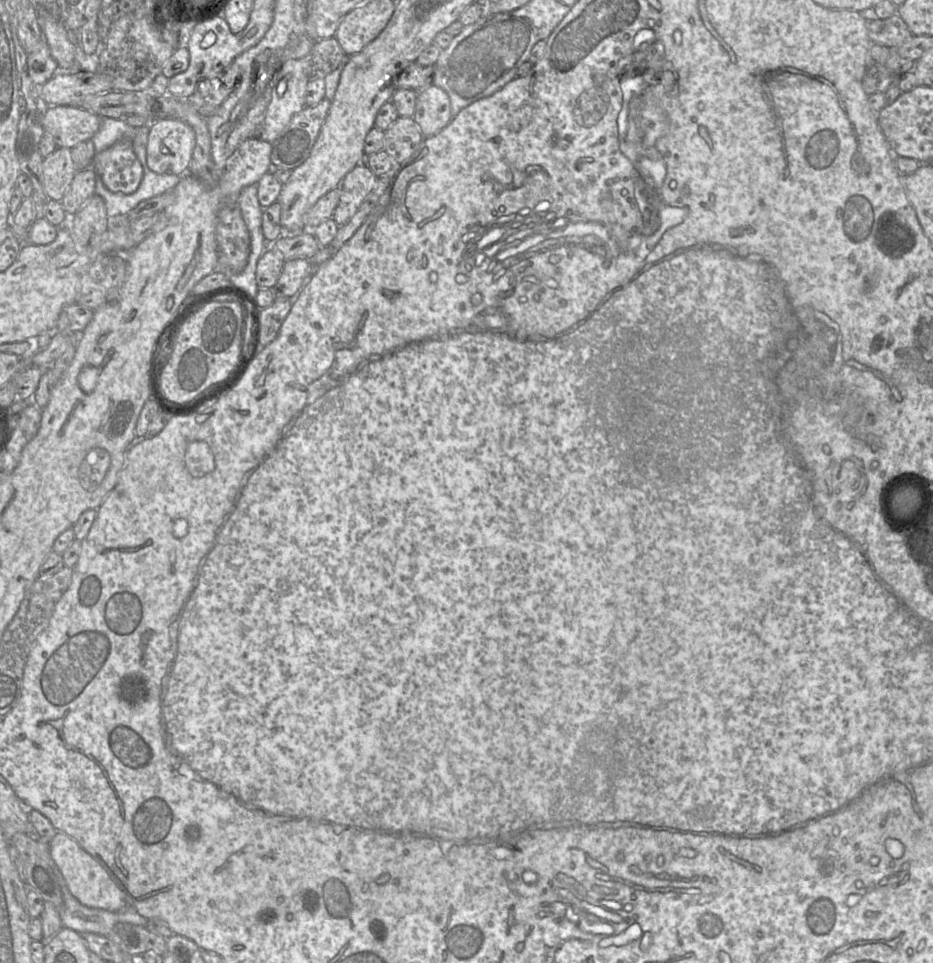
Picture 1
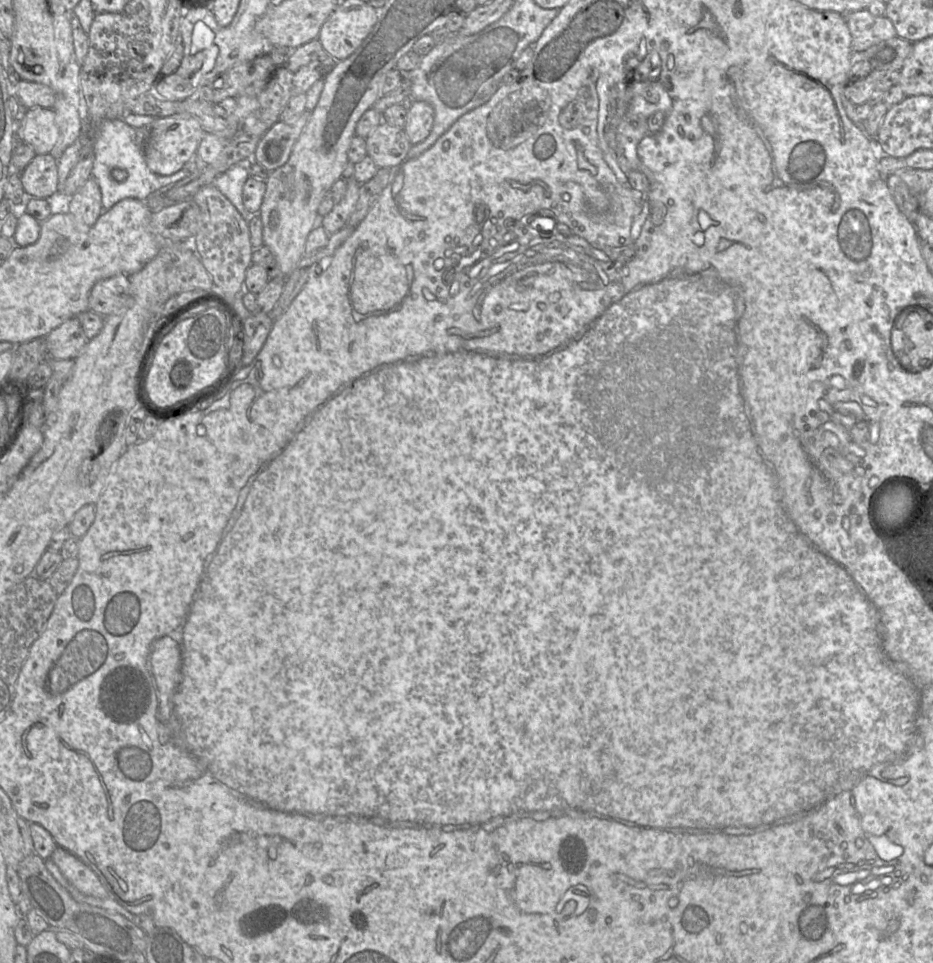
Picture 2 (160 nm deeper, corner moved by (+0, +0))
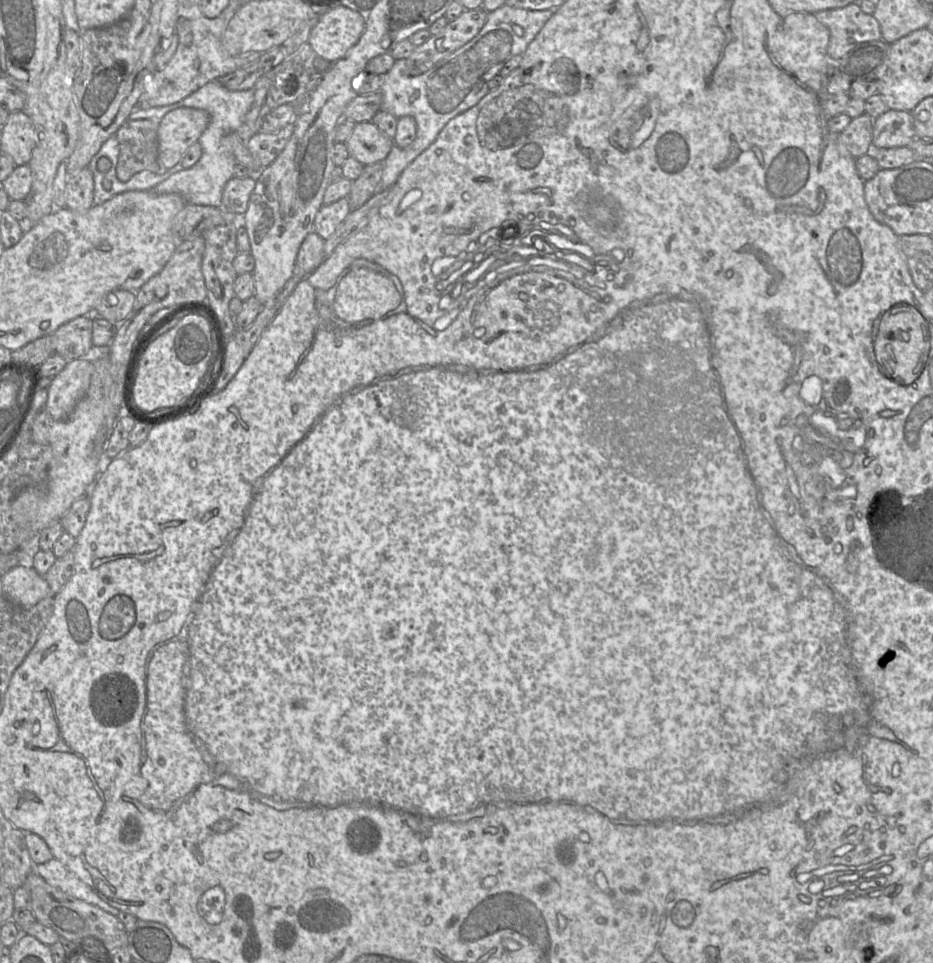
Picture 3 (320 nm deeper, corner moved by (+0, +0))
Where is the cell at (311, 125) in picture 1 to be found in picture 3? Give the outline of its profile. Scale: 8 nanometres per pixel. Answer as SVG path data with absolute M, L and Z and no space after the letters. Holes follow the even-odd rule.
M295 119L275 133L258 132L246 143L259 167L268 167L282 152L295 127Z

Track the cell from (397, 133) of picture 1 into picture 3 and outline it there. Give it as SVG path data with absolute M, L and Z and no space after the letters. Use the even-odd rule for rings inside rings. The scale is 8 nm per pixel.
M371 122L356 123L345 141L349 155L364 166L383 162L391 151L393 139L383 134Z

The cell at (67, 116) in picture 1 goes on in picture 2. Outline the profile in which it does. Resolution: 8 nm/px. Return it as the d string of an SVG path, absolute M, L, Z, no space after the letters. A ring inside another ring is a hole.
M52 108L27 109L17 130L17 140L30 145L36 154L47 154L59 137Z

